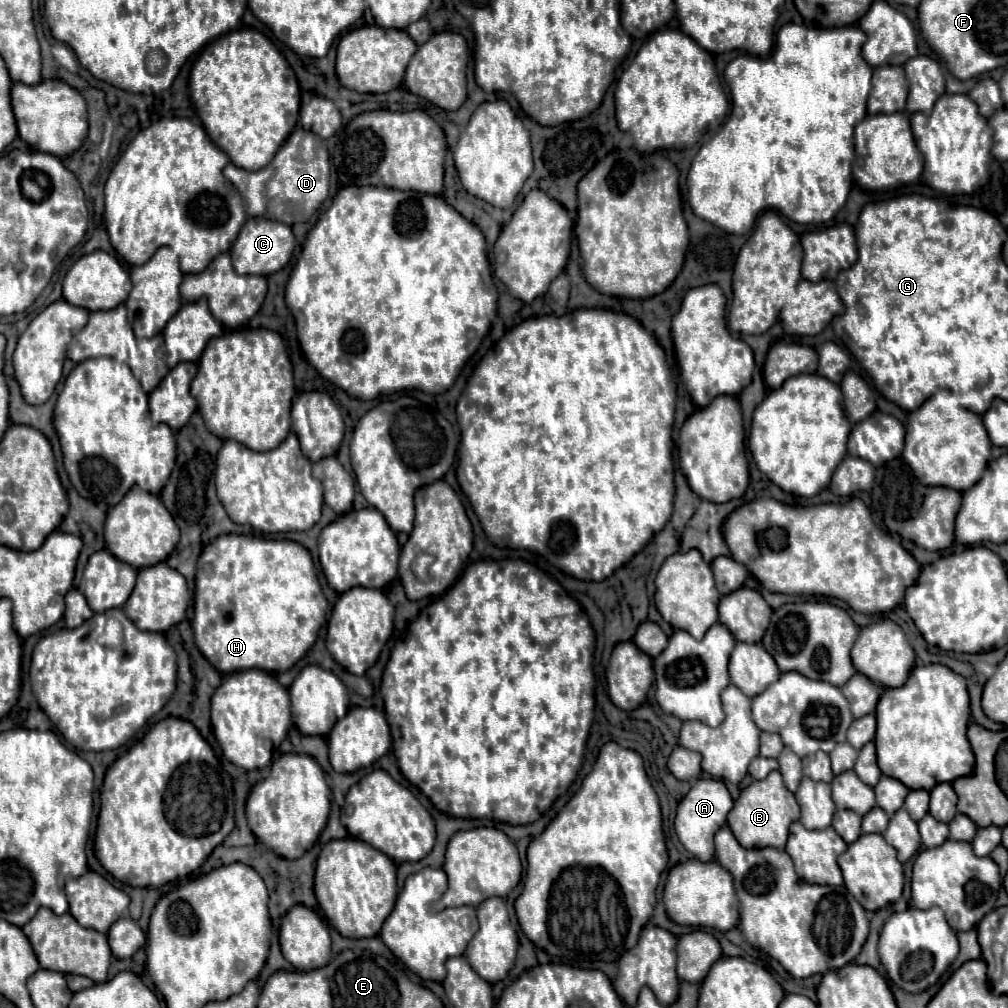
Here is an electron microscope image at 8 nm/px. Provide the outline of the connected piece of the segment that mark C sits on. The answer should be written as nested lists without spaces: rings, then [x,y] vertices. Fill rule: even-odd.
[[[249,217],[229,253],[233,259],[233,267],[239,275],[271,275],[289,263],[293,247],[295,237],[289,225],[263,217]]]

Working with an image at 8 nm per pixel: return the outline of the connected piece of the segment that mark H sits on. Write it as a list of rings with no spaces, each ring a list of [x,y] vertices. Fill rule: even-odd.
[[[219,535],[211,545],[207,545],[197,561],[197,575],[195,575],[195,617],[193,617],[193,635],[195,635],[195,645],[199,651],[211,661],[211,665],[221,671],[221,673],[233,673],[233,671],[245,671],[245,669],[263,669],[269,673],[277,671],[289,671],[303,655],[305,651],[315,643],[317,631],[325,621],[327,613],[327,599],[323,599],[323,591],[315,573],[315,565],[311,561],[309,551],[295,541],[273,541],[273,539],[263,539],[263,537],[253,537],[253,535]]]

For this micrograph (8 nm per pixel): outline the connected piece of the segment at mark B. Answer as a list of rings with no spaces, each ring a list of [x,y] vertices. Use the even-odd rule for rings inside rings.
[[[771,771],[765,779],[753,781],[749,787],[745,787],[731,813],[727,815],[727,823],[733,835],[745,849],[783,849],[787,843],[789,825],[795,819],[799,819],[799,805],[795,801],[795,795],[783,785],[783,777],[779,775],[779,771]]]

